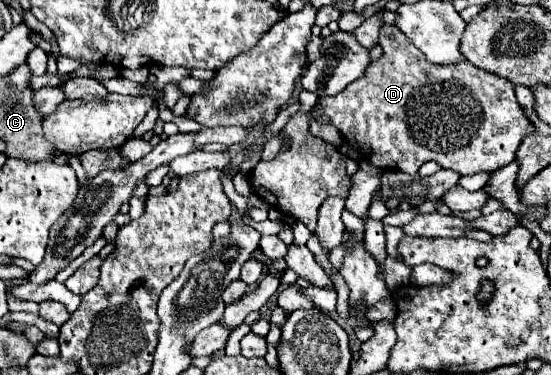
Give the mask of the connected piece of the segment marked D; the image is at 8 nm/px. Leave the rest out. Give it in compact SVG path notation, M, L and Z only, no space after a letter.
M389 24L379 30L379 44L383 48L383 56L371 62L367 76L363 76L363 80L355 80L355 84L349 84L335 96L319 98L313 108L315 120L327 116L347 142L359 144L359 156L375 164L379 170L417 174L421 164L433 160L441 168L449 168L459 174L477 174L495 172L515 160L515 152L521 140L533 132L533 124L521 112L513 90L515 86L509 80L491 76L467 60L447 66L431 64L423 52L411 44L411 40L403 38L403 32Z

